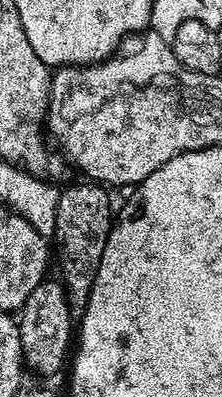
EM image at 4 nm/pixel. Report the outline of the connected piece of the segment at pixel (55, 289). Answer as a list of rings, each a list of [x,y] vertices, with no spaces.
[[[43,279],[36,287],[36,291],[28,295],[28,299],[22,304],[20,316],[17,318],[25,368],[33,371],[42,379],[50,379],[46,377],[52,376],[62,364],[65,366],[72,349],[72,325],[70,329],[72,314],[66,298],[66,286],[61,280],[50,280]]]

